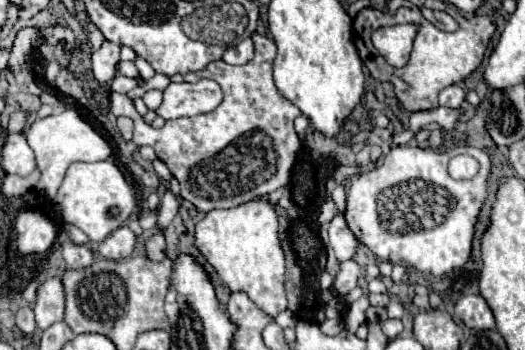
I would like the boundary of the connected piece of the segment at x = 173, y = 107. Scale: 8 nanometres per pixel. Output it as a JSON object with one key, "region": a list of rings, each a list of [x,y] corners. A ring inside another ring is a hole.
{"region":[[[202,79],[198,83],[170,83],[164,89],[162,105],[156,115],[164,119],[194,117],[200,113],[214,111],[222,101],[222,89],[216,81]]]}

